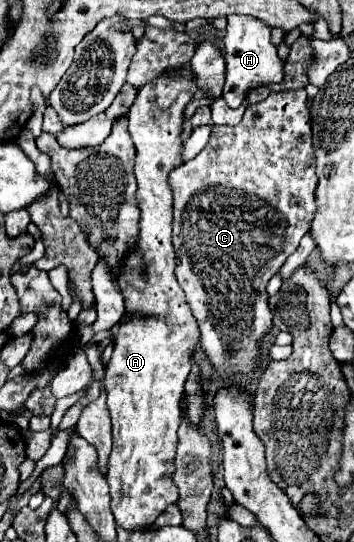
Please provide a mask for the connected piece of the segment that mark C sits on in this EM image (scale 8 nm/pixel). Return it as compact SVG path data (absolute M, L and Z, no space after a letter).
M285 90L285 92L271 92L265 100L247 106L243 120L237 126L213 126L211 140L207 146L191 160L185 164L177 166L169 174L169 184L173 188L173 248L175 248L175 258L177 258L177 268L175 276L185 292L185 298L193 310L193 316L199 322L201 330L201 348L207 352L211 364L219 370L219 376L227 376L233 372L239 374L249 374L259 360L257 354L257 340L271 328L271 312L267 306L267 292L265 286L271 276L279 272L283 262L297 250L299 240L309 232L311 220L315 216L315 186L317 186L317 176L315 176L315 156L313 156L313 146L311 146L311 118L309 118L309 108L307 108L307 94L305 90Z

